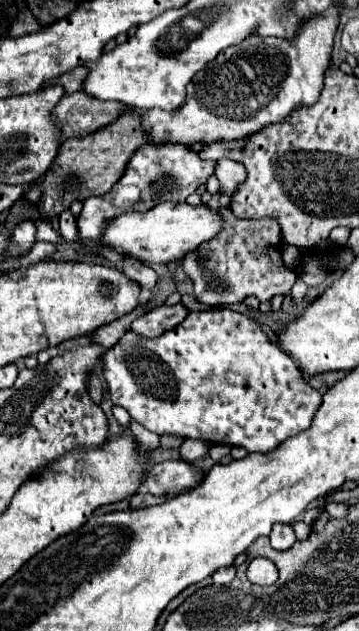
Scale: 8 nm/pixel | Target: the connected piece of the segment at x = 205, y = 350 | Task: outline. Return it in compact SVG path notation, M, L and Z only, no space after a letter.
M215 309L215 311L193 311L185 317L185 321L181 325L177 325L175 329L163 333L161 337L155 339L145 339L133 331L125 331L125 335L121 337L121 341L117 341L111 349L107 349L103 353L103 377L107 381L107 391L109 391L109 399L113 401L113 405L119 405L123 409L127 409L127 413L131 415L133 421L137 421L139 425L143 425L145 429L157 433L157 435L179 435L183 439L201 439L207 441L211 445L229 445L229 447L245 447L247 451L271 451L277 447L277 443L285 441L287 437L293 437L297 433L301 433L303 429L307 429L311 425L311 419L315 415L315 411L321 405L321 393L317 389L313 389L301 369L297 367L297 363L283 353L277 345L273 345L269 341L269 337L265 335L265 331L259 327L257 321L253 321L251 317L243 315L243 313L235 313L231 309Z

